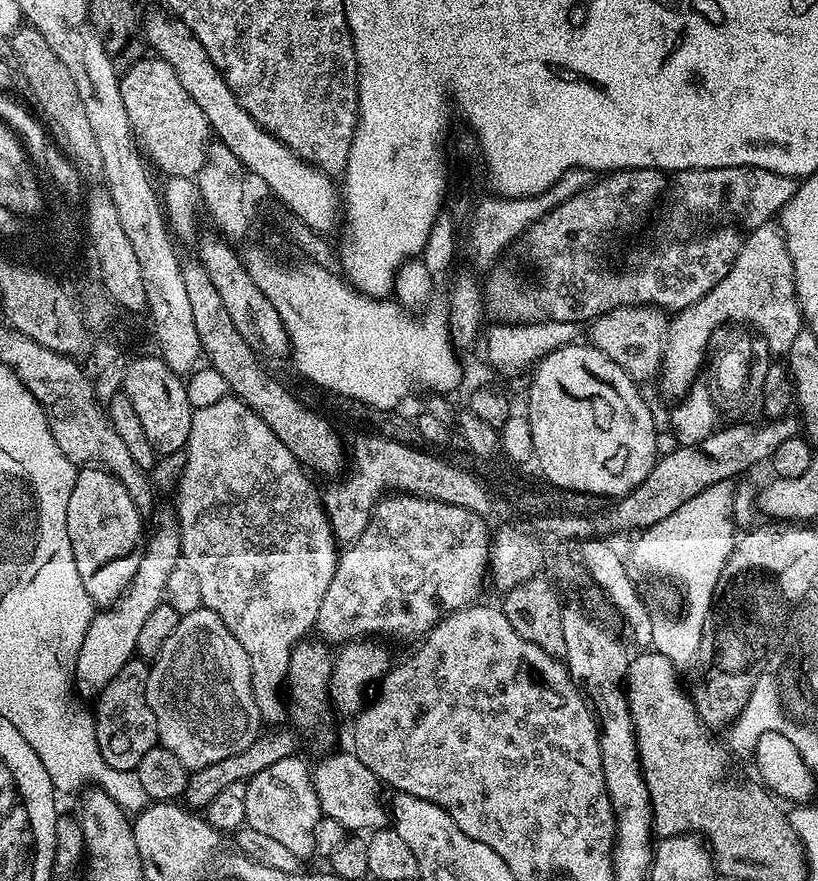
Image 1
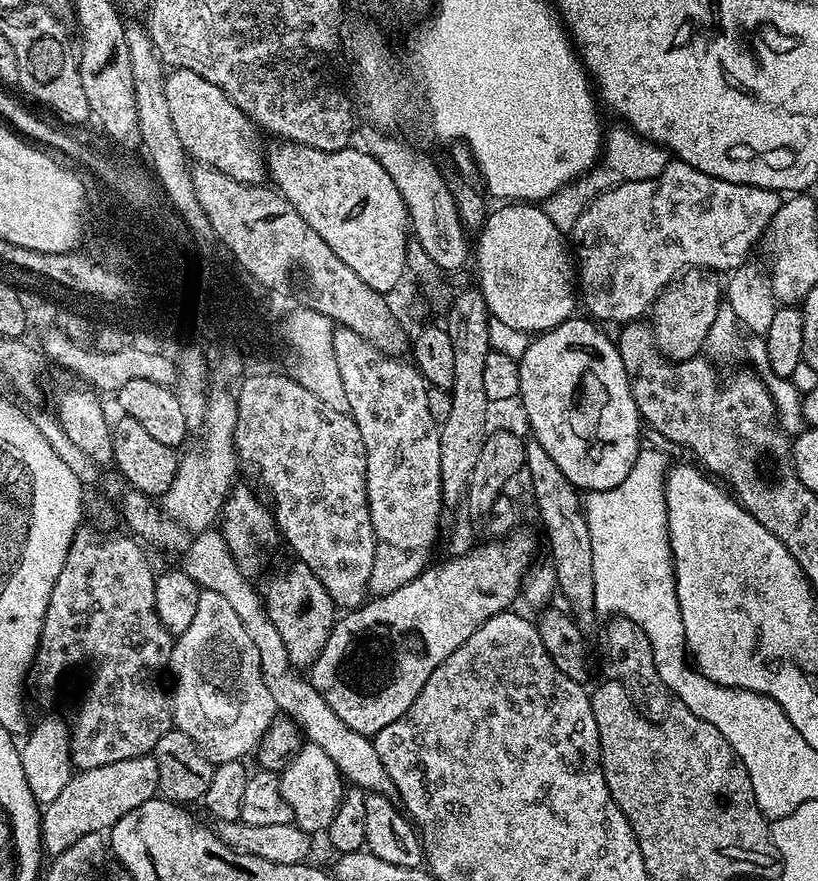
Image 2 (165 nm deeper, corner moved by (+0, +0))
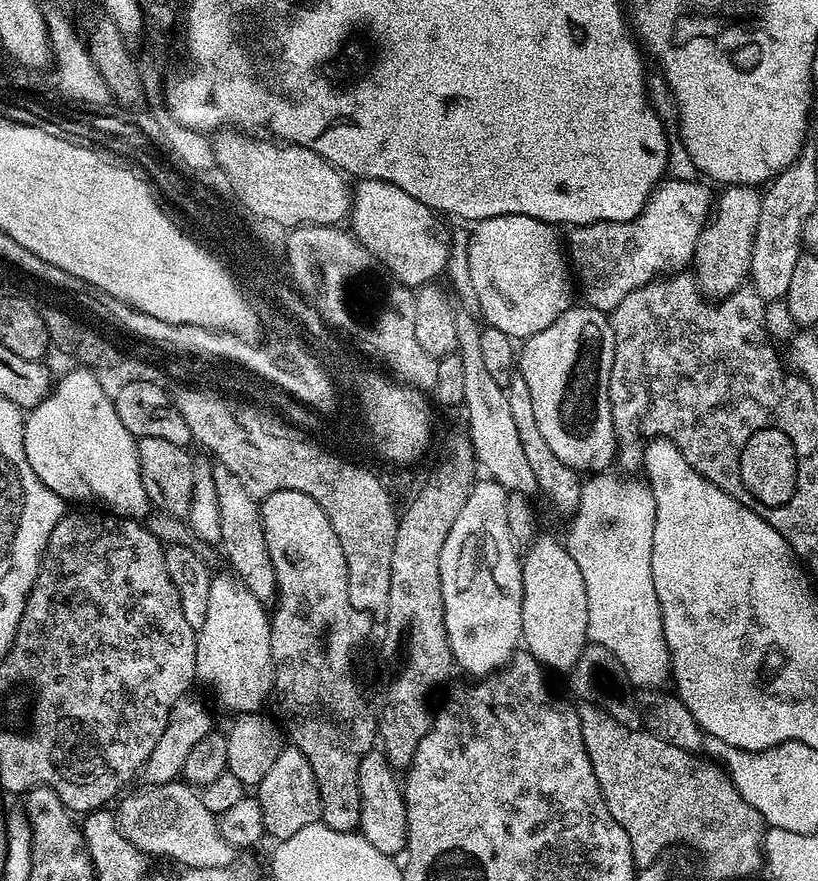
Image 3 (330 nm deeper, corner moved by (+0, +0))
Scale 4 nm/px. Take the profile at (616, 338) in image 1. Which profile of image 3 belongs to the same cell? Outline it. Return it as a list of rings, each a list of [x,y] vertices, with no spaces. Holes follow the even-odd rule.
[[[730,184],[723,191],[721,196],[719,193],[715,197],[714,211],[708,225],[700,232],[694,257],[694,275],[701,289],[708,294],[713,292],[713,297],[716,298],[732,296],[738,289],[745,287],[752,271],[752,251],[760,214],[761,193],[755,187],[746,184]]]

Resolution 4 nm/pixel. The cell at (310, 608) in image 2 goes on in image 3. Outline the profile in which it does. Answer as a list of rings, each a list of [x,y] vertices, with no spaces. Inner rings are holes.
[[[217,463],[212,470],[214,478],[214,490],[218,494],[218,515],[222,518],[222,538],[218,542],[219,547],[224,547],[224,556],[228,559],[231,571],[246,586],[254,598],[258,598],[260,603],[265,606],[272,606],[276,603],[276,571],[274,570],[274,562],[270,560],[270,550],[266,546],[266,534],[262,530],[262,518],[260,517],[260,506],[257,497],[251,496],[246,490],[246,486],[242,486],[242,482],[238,482],[238,474],[234,474],[230,470],[226,470],[226,466]]]

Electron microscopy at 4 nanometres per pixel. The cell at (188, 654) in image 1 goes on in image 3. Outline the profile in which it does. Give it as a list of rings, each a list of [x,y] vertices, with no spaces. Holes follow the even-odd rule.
[[[235,574],[228,576],[213,575],[210,582],[210,599],[206,613],[206,622],[202,630],[196,633],[196,680],[212,688],[216,700],[231,714],[247,712],[259,713],[263,704],[269,703],[274,692],[274,665],[270,650],[269,613],[265,605],[250,592]]]

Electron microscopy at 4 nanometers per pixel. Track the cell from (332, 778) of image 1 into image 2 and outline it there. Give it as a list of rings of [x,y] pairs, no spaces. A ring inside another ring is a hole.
[[[311,742],[305,743],[279,773],[279,778],[282,798],[286,798],[286,806],[290,806],[292,811],[292,823],[309,834],[327,833],[344,797],[346,781],[338,766],[334,766],[334,762],[326,755],[326,750]]]

